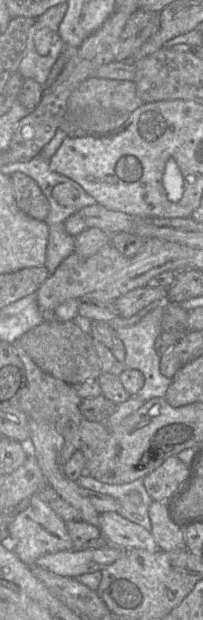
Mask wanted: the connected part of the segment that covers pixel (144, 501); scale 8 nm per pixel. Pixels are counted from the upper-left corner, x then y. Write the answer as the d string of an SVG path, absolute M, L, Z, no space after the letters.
M88 475L82 481L76 481L81 487L110 495L120 503L119 514L152 533L149 507L154 500L147 493L143 478L125 484L106 484Z

